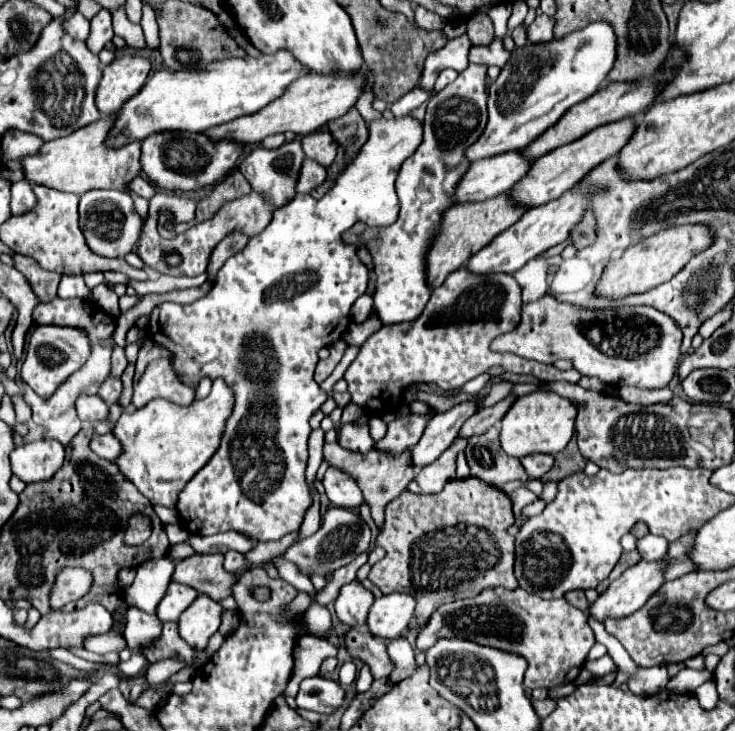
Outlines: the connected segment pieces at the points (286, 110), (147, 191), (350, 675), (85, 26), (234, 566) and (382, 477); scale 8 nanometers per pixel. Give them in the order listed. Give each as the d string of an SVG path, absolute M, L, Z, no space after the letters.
M311 73L307 77L293 81L283 91L281 97L277 97L273 103L269 103L269 107L263 107L261 111L257 111L253 115L245 115L241 119L233 119L229 123L205 129L205 131L201 131L201 135L205 135L207 139L213 139L213 141L233 141L239 145L257 145L265 137L275 135L275 133L285 133L285 131L293 131L297 135L309 135L315 129L323 127L329 119L341 117L345 109L353 107L361 95L363 81L365 81L363 73L353 75L353 79L329 79L327 75Z
M137 177L135 183L131 185L131 191L135 191L137 195L141 195L141 197L145 197L145 199L151 199L151 197L155 195L153 183L149 183L149 179L145 179L145 177Z
M353 662L342 665L339 672L339 683L343 686L351 685L357 677L357 669Z
M75 13L71 19L67 19L67 21L65 21L65 31L67 31L73 39L87 41L91 27L89 27L89 21L87 21L87 19L83 19L83 15L81 15L81 13Z
M229 551L229 553L225 555L225 569L227 569L227 571L247 573L247 571L253 569L253 567L255 567L255 565L249 563L249 561L245 559L245 555L241 555L241 553L237 553L237 551Z
M325 443L323 447L323 461L331 467L337 469L345 475L349 475L351 479L355 479L355 483L359 485L359 489L363 491L367 505L371 507L371 517L375 519L375 523L379 525L379 529L383 527L383 509L385 505L395 499L397 495L401 495L407 487L407 483L413 479L413 467L409 465L409 453L401 453L401 455L387 455L381 451L371 449L367 455L353 455L353 451L345 451L339 443Z

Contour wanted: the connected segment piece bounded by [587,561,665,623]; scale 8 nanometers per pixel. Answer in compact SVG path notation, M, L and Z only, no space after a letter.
M639 561L637 565L629 567L619 579L615 579L607 591L603 591L597 601L589 605L587 615L605 621L605 619L623 619L637 609L641 609L647 599L663 585L661 571L665 567L665 561L649 563Z

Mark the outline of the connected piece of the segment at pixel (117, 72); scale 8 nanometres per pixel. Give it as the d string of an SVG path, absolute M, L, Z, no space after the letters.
M123 55L103 67L103 77L95 95L95 103L103 119L115 113L121 103L139 91L139 87L147 81L149 71L151 63L143 55Z

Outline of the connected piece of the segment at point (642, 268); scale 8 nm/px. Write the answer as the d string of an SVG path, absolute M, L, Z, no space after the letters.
M685 225L685 227L669 227L665 231L659 231L635 245L631 245L629 249L623 251L623 255L619 259L611 259L605 269L601 279L597 281L595 287L595 297L603 297L603 299L621 299L627 295L635 295L635 293L645 293L665 281L669 281L675 273L681 271L681 267L697 253L703 251L709 241L711 241L713 233L707 227L701 225Z

